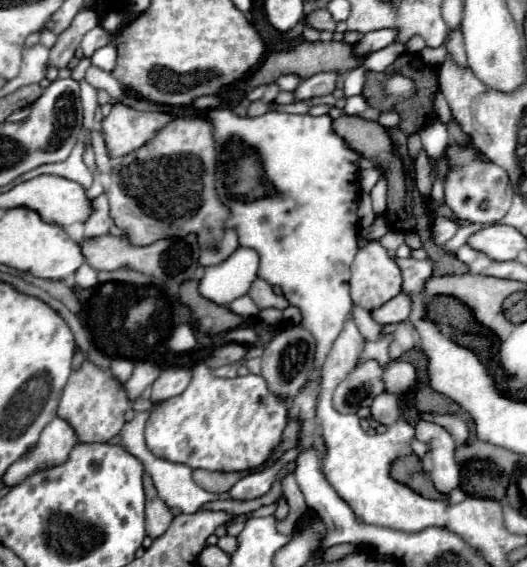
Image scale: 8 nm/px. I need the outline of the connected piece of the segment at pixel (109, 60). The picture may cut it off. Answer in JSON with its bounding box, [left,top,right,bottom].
[91,44,117,72]

